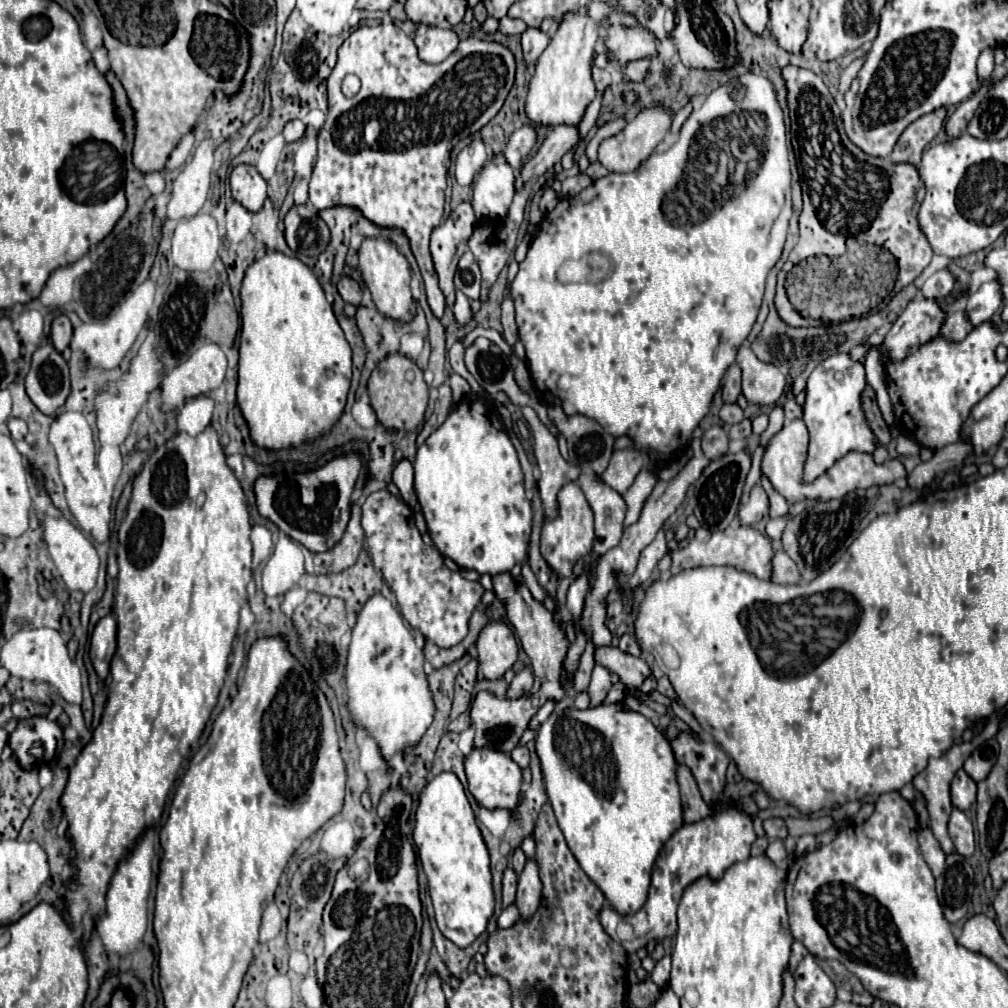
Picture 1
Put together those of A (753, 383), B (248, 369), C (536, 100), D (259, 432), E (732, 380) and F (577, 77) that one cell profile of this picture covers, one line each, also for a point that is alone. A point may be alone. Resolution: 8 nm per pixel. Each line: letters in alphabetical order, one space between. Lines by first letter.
A
B D
C F
E

